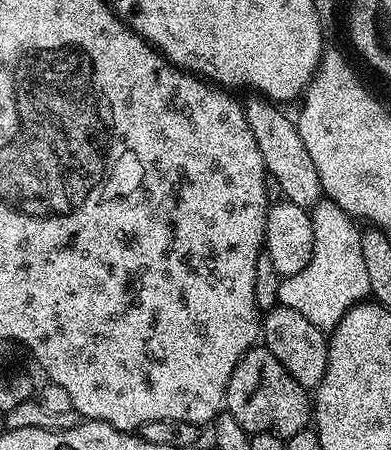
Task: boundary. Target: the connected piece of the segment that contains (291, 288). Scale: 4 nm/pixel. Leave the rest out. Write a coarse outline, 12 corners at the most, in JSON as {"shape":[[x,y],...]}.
{"shape":[[325,196],[277,303],[330,332],[371,295],[362,230]]}

